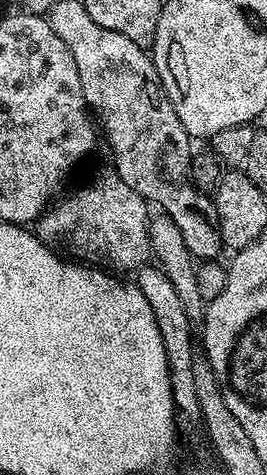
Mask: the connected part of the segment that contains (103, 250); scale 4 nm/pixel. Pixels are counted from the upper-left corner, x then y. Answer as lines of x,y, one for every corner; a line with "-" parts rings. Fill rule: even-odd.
115,172
100,174
93,182
86,183
81,190
67,194
36,219
36,237
57,247
68,246
69,252
72,253
69,255
81,263
95,264
113,271
131,271
149,257
149,203

